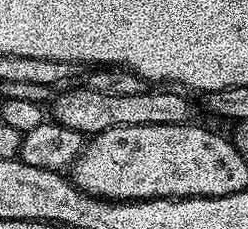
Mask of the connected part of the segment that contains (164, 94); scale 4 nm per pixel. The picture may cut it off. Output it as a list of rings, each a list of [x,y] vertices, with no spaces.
[[[87,88],[57,93],[50,106],[50,114],[55,121],[66,128],[74,128],[79,134],[91,136],[101,134],[110,128],[137,126],[138,124],[182,124],[191,123],[198,114],[198,106],[188,102],[189,95],[176,88],[145,88],[131,96],[105,96]]]

